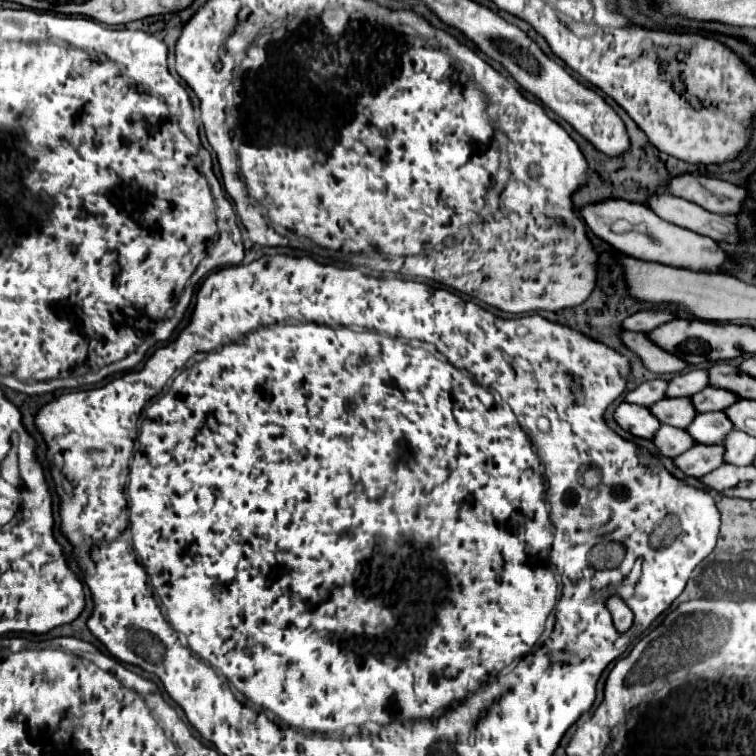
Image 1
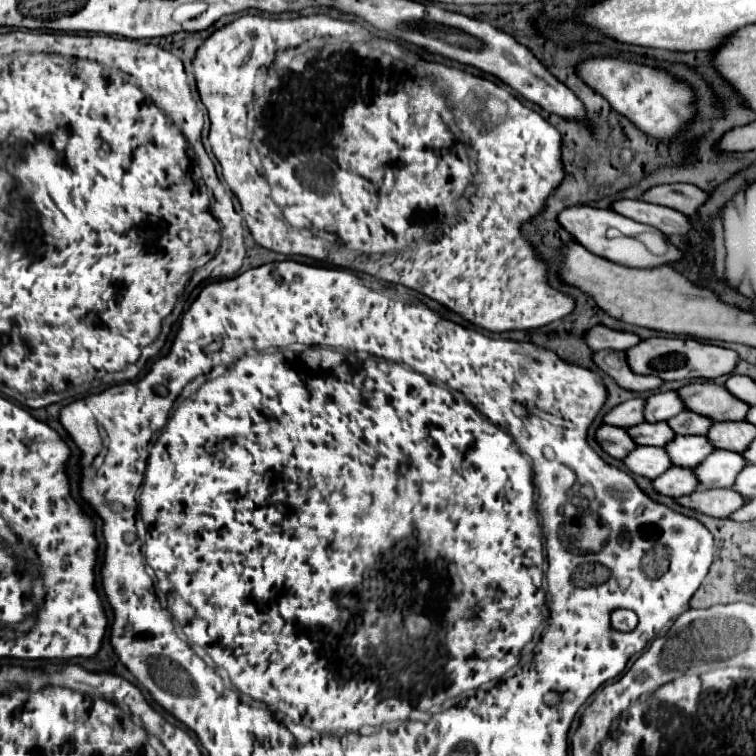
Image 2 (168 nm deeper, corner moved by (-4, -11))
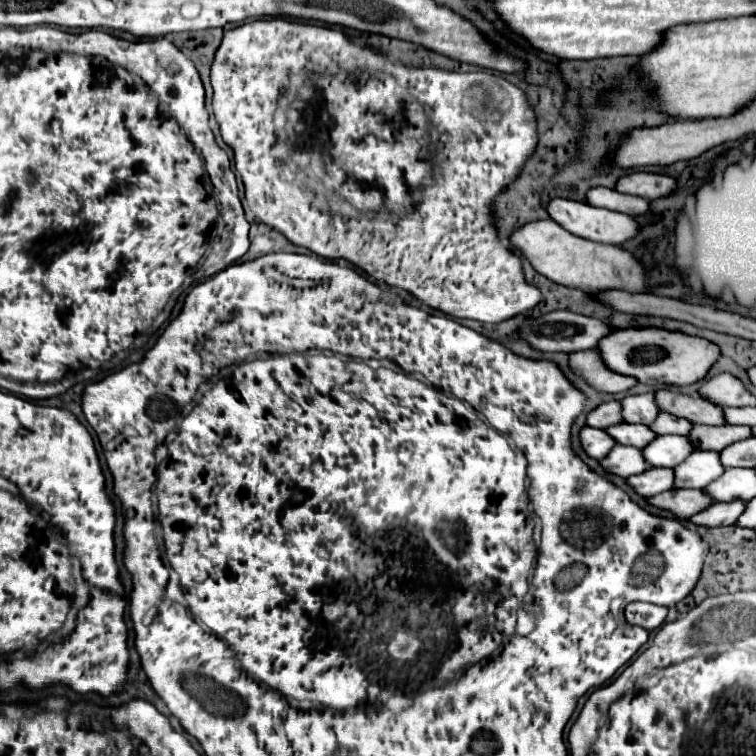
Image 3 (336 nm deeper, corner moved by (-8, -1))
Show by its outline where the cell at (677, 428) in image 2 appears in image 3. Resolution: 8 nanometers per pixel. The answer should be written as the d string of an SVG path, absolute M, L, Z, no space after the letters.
M659 413L659 417L655 419L655 423L651 425L651 429L657 435L667 435L667 433L675 433L675 435L687 435L689 429L693 425L689 425L689 421L681 421L677 417L669 417L669 413Z

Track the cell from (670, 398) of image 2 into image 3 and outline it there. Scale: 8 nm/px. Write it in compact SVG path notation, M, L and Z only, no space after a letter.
M653 391L643 395L629 395L623 401L623 419L627 423L651 425L657 419L657 401L653 401Z

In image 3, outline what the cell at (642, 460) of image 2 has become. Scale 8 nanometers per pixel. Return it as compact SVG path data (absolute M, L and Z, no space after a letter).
M615 445L601 463L609 473L619 477L631 477L649 469L649 463L645 463L641 457L641 449L633 449L629 445Z

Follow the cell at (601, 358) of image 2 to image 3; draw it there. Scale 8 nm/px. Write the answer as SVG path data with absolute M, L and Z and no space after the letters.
M597 349L573 353L569 357L569 365L577 375L581 375L597 391L623 393L639 383L635 377L621 377L621 373L613 373L605 369L605 363L601 361L601 353L597 353Z

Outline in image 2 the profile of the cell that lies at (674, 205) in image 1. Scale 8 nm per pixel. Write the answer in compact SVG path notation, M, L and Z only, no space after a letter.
M631 199L613 201L611 209L623 217L651 225L665 235L685 235L691 229L691 223L683 213L673 211L669 207L645 203L641 199L637 199L637 201L631 201Z

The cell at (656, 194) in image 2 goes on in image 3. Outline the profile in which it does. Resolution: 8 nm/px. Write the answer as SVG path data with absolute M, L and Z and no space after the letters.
M631 173L625 175L617 181L617 191L621 193L629 193L629 195L639 195L645 197L649 201L667 197L671 193L675 193L677 189L677 181L669 175L659 175L659 173Z

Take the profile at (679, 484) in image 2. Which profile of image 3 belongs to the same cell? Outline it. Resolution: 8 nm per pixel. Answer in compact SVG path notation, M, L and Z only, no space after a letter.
M647 469L639 475L633 475L627 479L631 487L643 497L653 497L657 493L673 489L673 469Z

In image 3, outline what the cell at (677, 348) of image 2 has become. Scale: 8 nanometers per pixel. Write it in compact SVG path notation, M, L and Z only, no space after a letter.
M643 327L643 329L617 329L599 343L601 357L605 365L621 375L637 377L639 383L645 385L691 385L701 381L709 369L721 357L721 349L703 337L685 335L681 331L667 331L659 327Z

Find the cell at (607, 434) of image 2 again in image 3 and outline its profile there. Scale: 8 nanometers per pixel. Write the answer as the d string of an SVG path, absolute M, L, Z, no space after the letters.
M589 425L581 429L581 443L583 443L583 449L587 451L587 455L591 455L595 459L605 459L605 455L609 455L609 451L615 445L613 439L603 429L593 429Z

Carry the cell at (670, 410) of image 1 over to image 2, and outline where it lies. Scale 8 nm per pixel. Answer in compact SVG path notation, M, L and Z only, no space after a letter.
M665 421L661 423L641 423L635 427L627 429L627 435L637 443L637 445L651 445L651 447L665 447L669 439L673 437L673 431L665 427Z

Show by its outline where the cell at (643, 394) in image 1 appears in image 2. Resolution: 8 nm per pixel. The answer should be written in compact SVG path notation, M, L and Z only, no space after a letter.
M629 399L625 403L619 403L617 407L605 413L603 423L613 425L613 427L623 427L623 429L637 425L643 421L641 407L643 407L643 399Z

